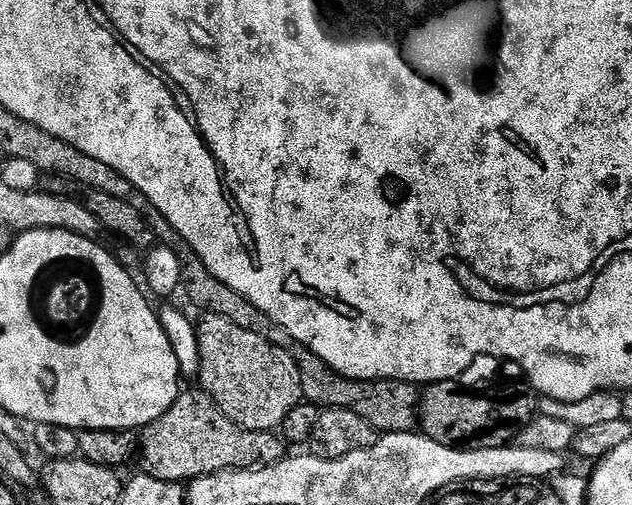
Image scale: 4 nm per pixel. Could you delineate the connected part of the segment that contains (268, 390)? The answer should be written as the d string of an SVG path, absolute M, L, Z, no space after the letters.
M204 314L203 320L198 320L197 330L199 332L199 348L201 349L201 365L197 376L198 382L201 381L202 390L210 395L211 400L219 406L227 416L232 419L238 427L243 427L247 431L274 431L278 432L282 428L285 417L289 417L289 413L297 404L304 402L303 386L301 385L301 373L299 366L293 361L293 357L285 349L281 349L277 345L273 345L265 337L261 337L257 333L253 333L249 329L241 329L241 325L233 325L233 321L229 321L220 315Z

